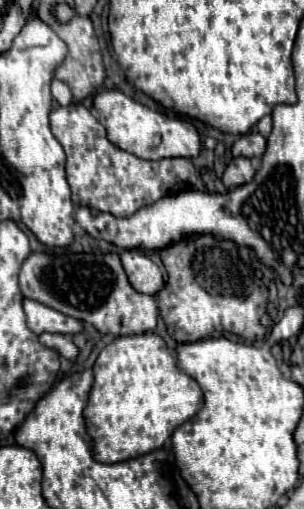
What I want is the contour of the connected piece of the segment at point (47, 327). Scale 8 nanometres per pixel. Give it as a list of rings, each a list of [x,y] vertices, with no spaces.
[[[24,299],[22,307],[24,307],[24,313],[26,313],[26,323],[36,335],[40,335],[44,331],[60,333],[60,335],[76,335],[76,333],[84,331],[82,321],[68,317],[68,315],[62,315],[60,311],[46,307],[38,301]]]

